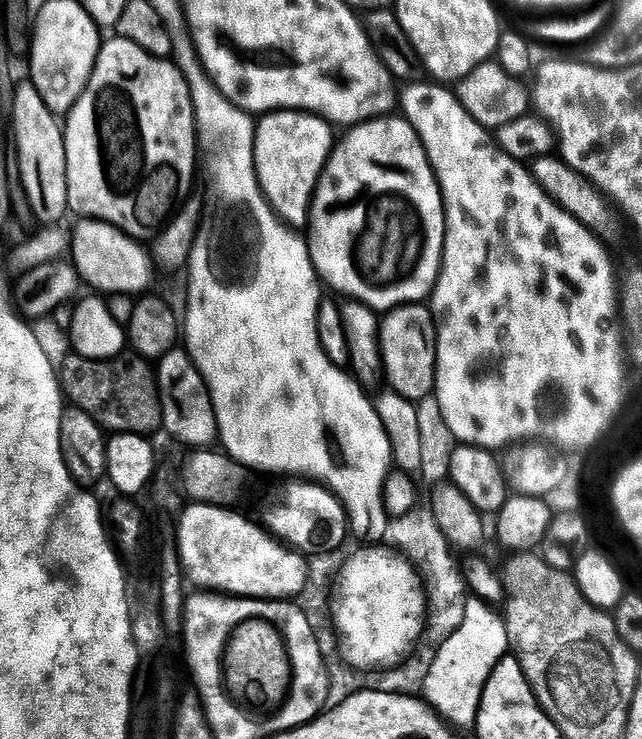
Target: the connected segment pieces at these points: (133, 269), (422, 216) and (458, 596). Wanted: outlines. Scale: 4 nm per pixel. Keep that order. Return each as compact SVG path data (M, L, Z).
M80 218L75 222L76 229L70 232L70 263L81 281L92 287L89 289L100 294L144 294L151 289L153 259L144 253L143 243L101 220Z
M389 114L379 116L377 120L367 120L364 124L357 124L344 136L344 141L337 143L328 156L328 163L324 172L316 183L316 191L312 194L312 203L308 209L306 221L306 239L308 253L312 265L316 268L316 275L325 285L328 284L336 292L341 292L341 297L362 302L368 308L373 308L378 314L387 314L393 308L402 308L405 304L419 304L431 297L436 289L436 279L440 273L440 259L444 253L444 199L440 193L440 184L432 173L432 164L428 160L426 150L410 122L403 115Z
M413 510L405 516L389 519L388 529L384 532L383 539L383 543L387 547L401 550L403 555L419 568L420 580L424 584L424 591L428 597L426 627L422 643L414 653L414 659L409 664L403 663L397 668L387 669L381 675L384 677L378 684L379 691L399 696L416 696L419 693L418 690L423 686L428 672L430 676L433 671L436 662L436 649L444 645L444 639L450 634L454 634L454 630L458 630L458 626L462 626L462 620L466 614L466 602L470 598L468 586L464 582L464 573L458 560L456 564L455 558L452 557L454 549L449 544L446 534L442 534L442 530L438 530L438 522L434 522L431 511L420 511Z

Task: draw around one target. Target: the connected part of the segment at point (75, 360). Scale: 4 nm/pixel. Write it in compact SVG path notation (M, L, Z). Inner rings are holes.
M68 354L58 364L60 391L67 403L86 410L90 418L99 422L109 433L133 432L151 437L164 426L160 387L156 381L156 369L143 356L121 354L112 360L85 360L83 356Z

